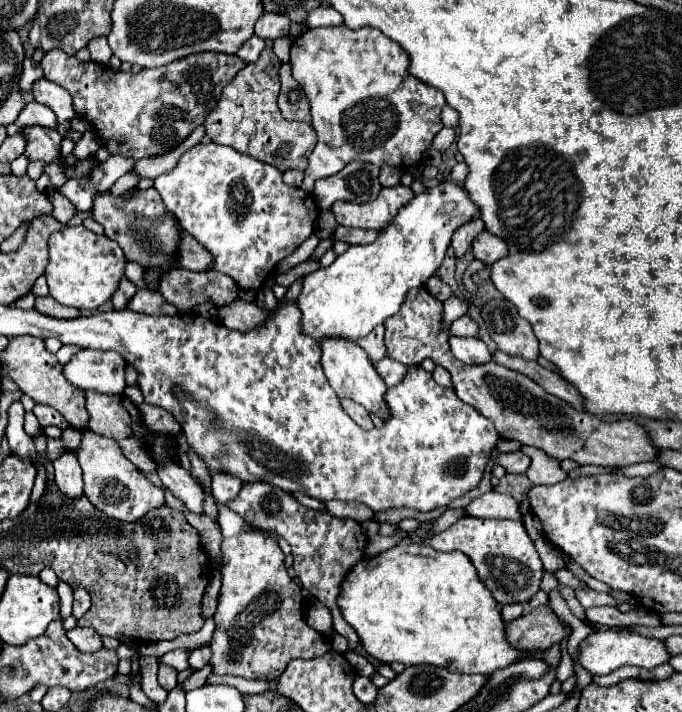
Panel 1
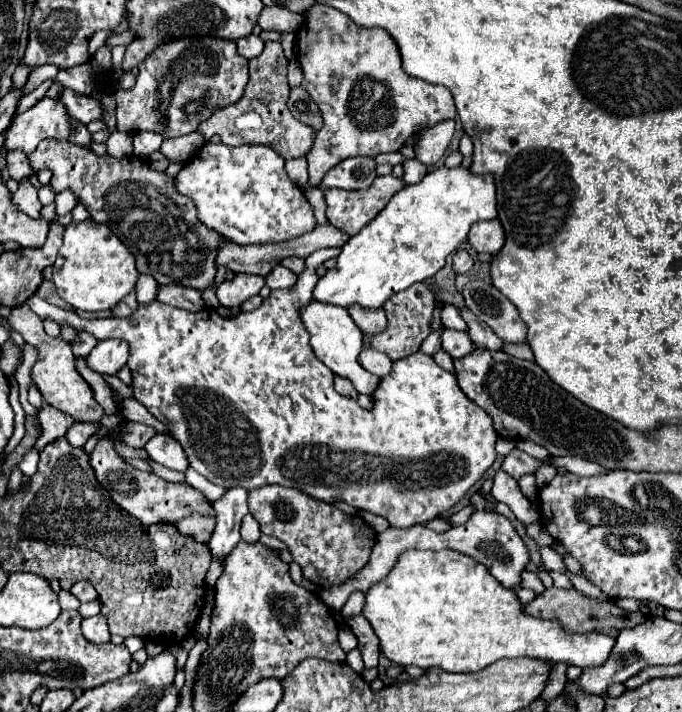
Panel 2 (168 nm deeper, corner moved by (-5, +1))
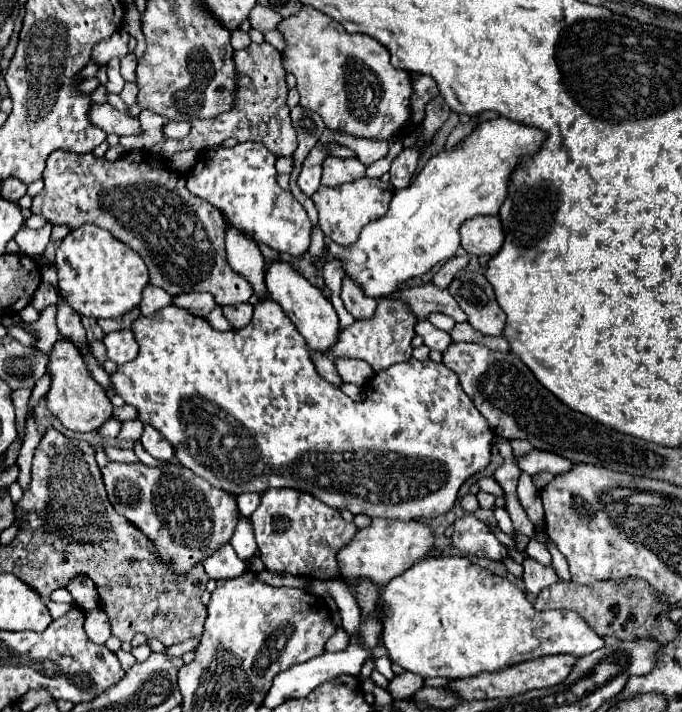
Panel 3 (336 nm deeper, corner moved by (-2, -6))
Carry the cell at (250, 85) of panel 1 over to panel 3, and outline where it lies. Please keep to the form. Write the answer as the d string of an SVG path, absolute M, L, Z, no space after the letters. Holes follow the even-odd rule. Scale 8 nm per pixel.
M252 43L246 49L234 51L234 65L236 65L236 89L234 89L234 109L228 109L220 117L210 121L192 121L192 131L186 139L166 139L164 143L150 149L152 153L160 155L162 159L172 157L178 151L194 149L206 151L218 147L224 139L236 137L242 141L256 141L266 145L276 157L292 157L296 151L296 131L290 123L290 109L286 105L286 71L282 69L282 55L270 43Z

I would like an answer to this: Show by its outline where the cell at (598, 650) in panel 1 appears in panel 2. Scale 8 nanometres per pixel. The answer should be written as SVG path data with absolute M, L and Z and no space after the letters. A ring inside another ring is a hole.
M405 550L405 554L397 558L391 574L365 592L365 606L361 612L379 636L379 648L383 656L399 666L413 664L423 670L437 666L447 672L479 672L503 658L535 658L553 664L563 662L579 668L601 666L615 646L613 636L601 632L569 634L563 632L555 620L541 620L523 614L515 590L505 590L483 564L455 550Z

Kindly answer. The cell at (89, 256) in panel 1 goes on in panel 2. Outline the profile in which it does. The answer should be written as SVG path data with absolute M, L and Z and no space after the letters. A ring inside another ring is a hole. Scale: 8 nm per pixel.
M85 220L71 222L65 228L63 246L57 262L53 264L53 282L57 286L57 294L75 310L99 312L113 308L135 288L137 278L139 272L135 268L135 258L105 224Z

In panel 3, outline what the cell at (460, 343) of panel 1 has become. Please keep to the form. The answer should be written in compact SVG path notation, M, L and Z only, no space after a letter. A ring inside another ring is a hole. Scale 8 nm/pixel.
M428 319L418 321L414 327L416 327L416 329L414 329L416 335L420 335L420 337L424 339L424 345L428 345L430 349L436 349L436 351L440 351L440 353L444 353L446 347L450 345L450 341L452 341L446 331L436 329Z

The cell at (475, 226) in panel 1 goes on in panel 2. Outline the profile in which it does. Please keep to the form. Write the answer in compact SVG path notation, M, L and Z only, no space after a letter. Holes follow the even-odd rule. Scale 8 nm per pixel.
M457 250L455 256L453 256L453 270L455 270L457 274L463 274L463 272L467 272L471 266L473 266L471 254L469 254L467 250Z

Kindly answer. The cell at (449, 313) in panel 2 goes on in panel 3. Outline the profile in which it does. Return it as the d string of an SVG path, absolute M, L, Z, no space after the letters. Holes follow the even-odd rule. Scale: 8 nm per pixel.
M432 313L428 319L430 319L430 323L432 323L434 327L440 327L440 329L444 329L444 331L450 331L450 329L456 325L456 321L454 321L452 317L444 315L444 313Z

